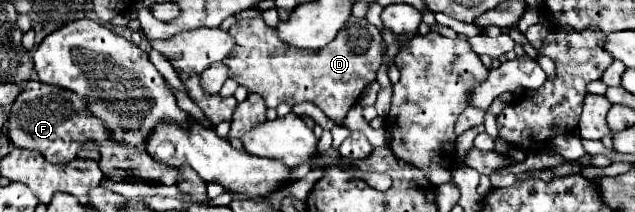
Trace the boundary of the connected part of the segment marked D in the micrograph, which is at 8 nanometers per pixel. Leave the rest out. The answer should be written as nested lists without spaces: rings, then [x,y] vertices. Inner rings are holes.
[[[248,18],[240,20],[230,28],[230,34],[236,40],[236,46],[224,58],[224,64],[230,68],[230,76],[248,90],[260,94],[266,100],[268,108],[276,108],[280,102],[286,102],[290,106],[300,102],[314,102],[334,124],[342,124],[346,118],[346,112],[360,100],[362,92],[376,80],[376,72],[382,64],[382,36],[380,30],[370,24],[364,18],[350,18],[338,36],[324,46],[322,50],[302,50],[302,48],[288,48],[280,36],[276,36],[276,28],[270,28],[264,24],[262,18]]]

